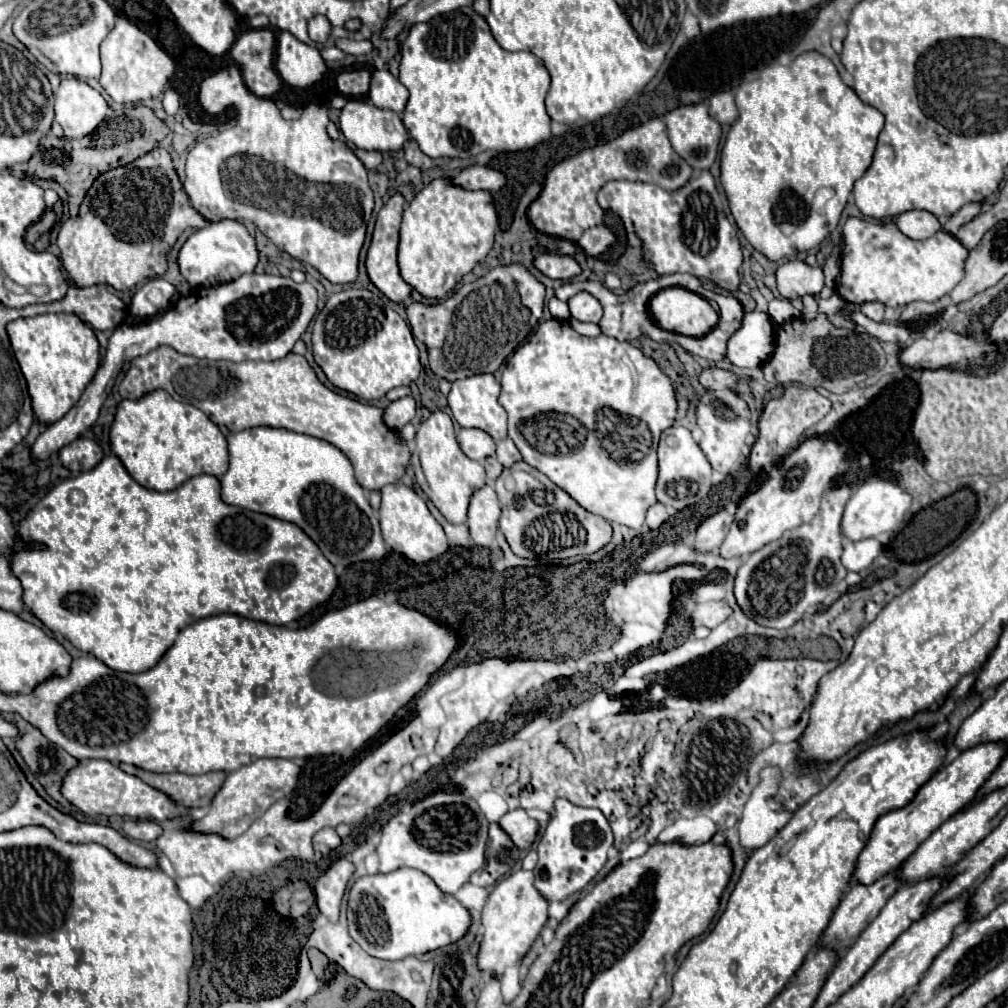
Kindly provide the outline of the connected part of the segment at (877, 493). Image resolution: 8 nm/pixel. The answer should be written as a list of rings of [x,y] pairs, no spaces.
[[[871,476],[852,486],[841,520],[841,534],[851,542],[859,542],[865,538],[877,538],[879,534],[885,532],[893,532],[899,528],[903,514],[909,510],[909,506],[911,506],[911,496],[899,484],[889,479]]]

